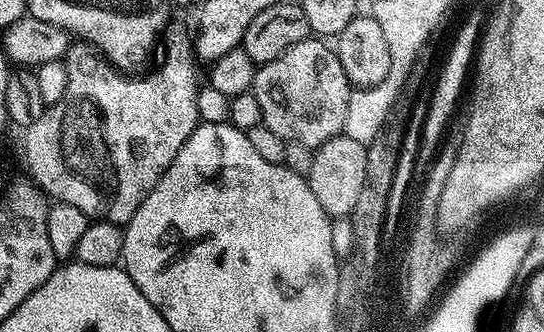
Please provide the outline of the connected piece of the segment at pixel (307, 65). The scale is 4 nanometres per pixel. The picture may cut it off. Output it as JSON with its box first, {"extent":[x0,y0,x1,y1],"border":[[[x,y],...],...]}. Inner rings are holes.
{"extent":[252,38,352,148],"border":[[[307,38],[296,42],[280,58],[261,65],[255,71],[252,91],[256,102],[260,102],[262,123],[272,134],[280,134],[287,144],[303,144],[309,148],[319,148],[328,138],[339,135],[345,129],[348,114],[348,98],[352,91],[350,79],[344,74],[344,66],[340,66],[340,58],[333,47],[330,48],[325,39]]]}

